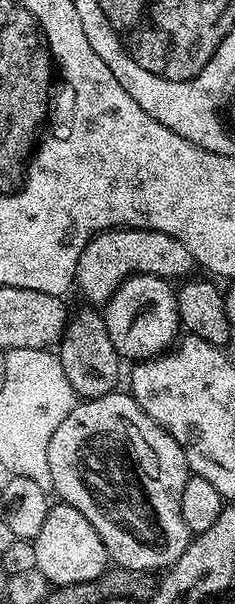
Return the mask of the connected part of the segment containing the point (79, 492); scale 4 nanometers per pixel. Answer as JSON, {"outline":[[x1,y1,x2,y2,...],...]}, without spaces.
{"outline":[[116,391,109,395,80,400,73,407,73,411,69,411,69,415,65,415,61,427,57,427,57,431,53,431,53,439,49,439,49,475,53,475,54,496,59,496,56,498,62,504,81,511,81,515,85,515,85,519,89,519,89,523,93,523,97,535,101,535,101,539,105,543,108,558,120,569,126,569,135,575,143,575,146,569,166,570,178,559,185,551,185,547,191,542,193,534,185,527,185,519,181,519,181,491,185,491,185,483,189,476,183,449,167,434,163,426,158,425,135,402,135,398,131,396,130,392]]}

